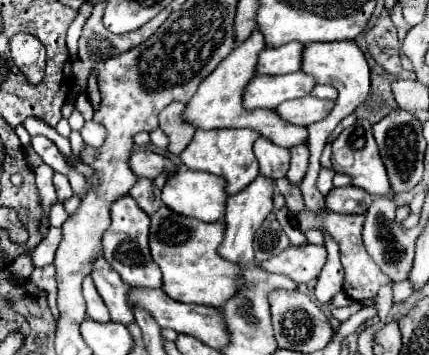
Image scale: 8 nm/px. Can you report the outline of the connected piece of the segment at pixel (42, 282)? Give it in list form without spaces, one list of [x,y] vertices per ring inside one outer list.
[[[46,265],[44,269],[34,269],[28,279],[34,281],[36,287],[46,291],[48,305],[50,305],[52,313],[58,315],[58,309],[56,309],[56,293],[58,293],[58,289],[56,289],[56,271],[54,271],[54,265]]]

